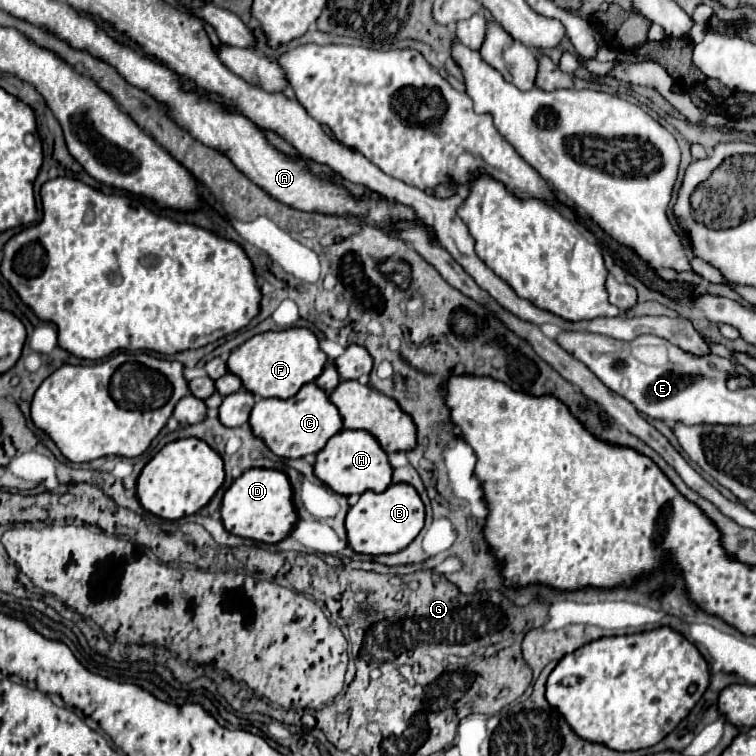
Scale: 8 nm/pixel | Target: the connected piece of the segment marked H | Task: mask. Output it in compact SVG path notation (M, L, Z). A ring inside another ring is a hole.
M341 431L333 435L325 449L317 453L315 475L339 495L361 495L365 491L385 491L391 485L393 467L379 441L367 431Z

